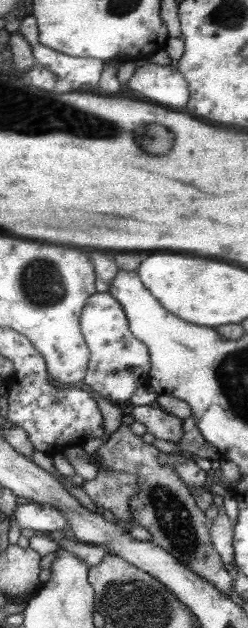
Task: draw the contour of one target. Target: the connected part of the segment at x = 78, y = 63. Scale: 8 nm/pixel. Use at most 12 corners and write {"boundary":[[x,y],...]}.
{"boundary":[[23,18],[17,32],[29,42],[33,60],[57,80],[99,84],[105,62],[71,58],[41,46],[37,22]]}

